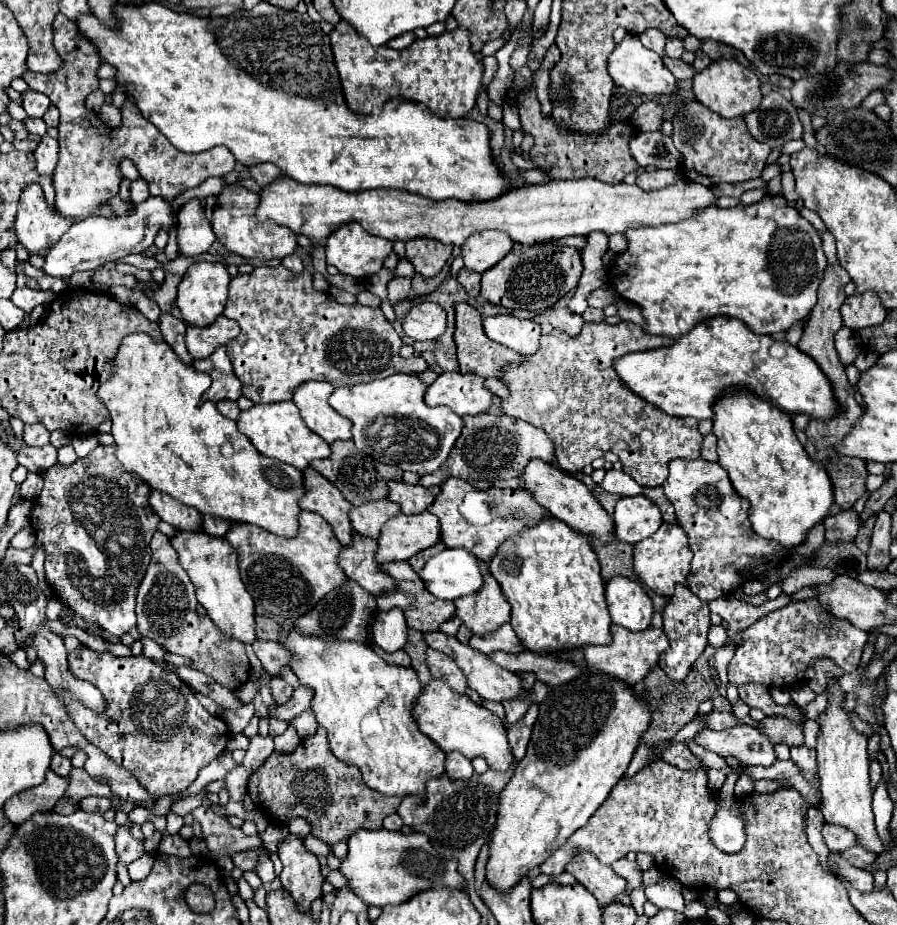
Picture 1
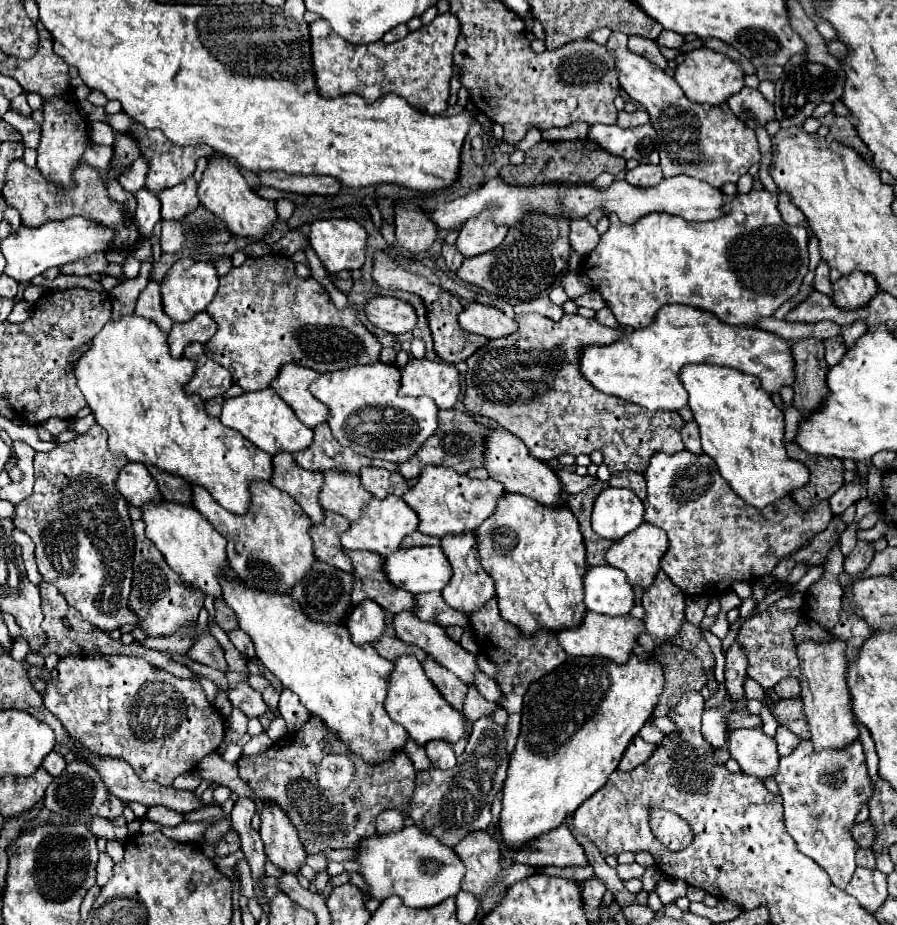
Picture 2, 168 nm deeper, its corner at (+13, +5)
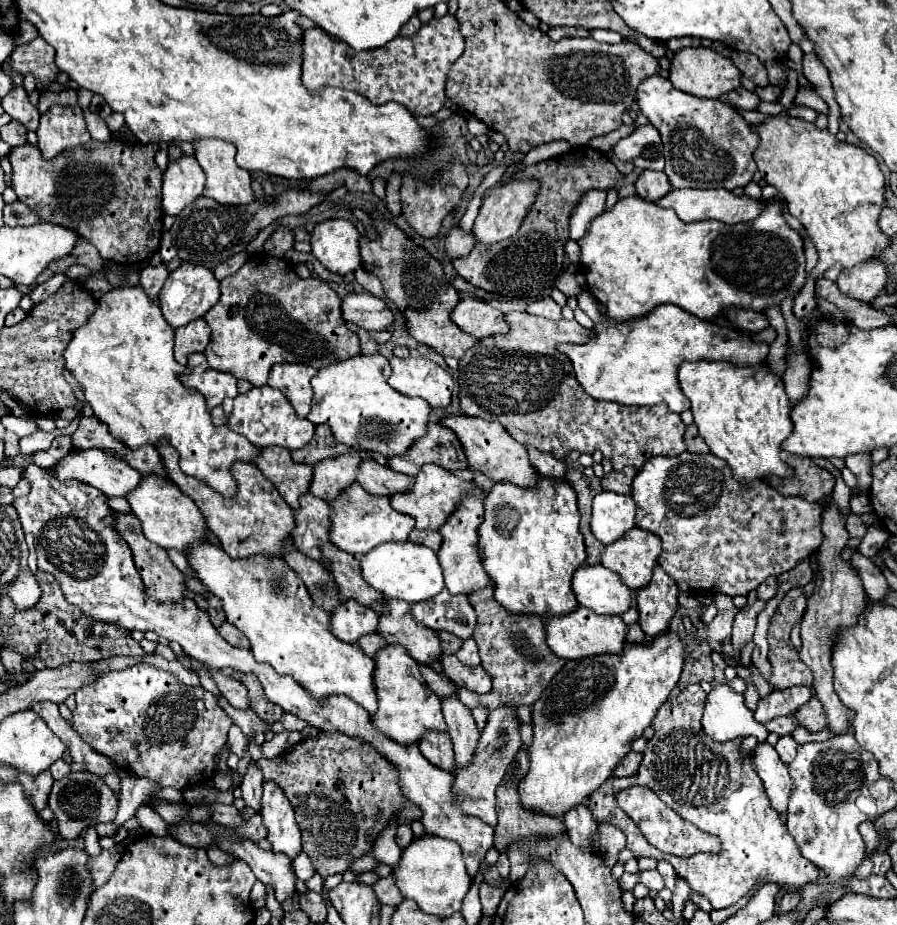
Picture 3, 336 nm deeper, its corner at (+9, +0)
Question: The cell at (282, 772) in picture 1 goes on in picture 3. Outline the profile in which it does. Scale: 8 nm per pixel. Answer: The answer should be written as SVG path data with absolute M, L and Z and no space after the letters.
M320 732L314 740L302 740L292 750L284 752L272 760L256 762L264 772L264 780L274 780L292 802L296 812L296 822L302 832L302 848L312 858L316 872L326 878L330 874L344 874L350 870L354 860L364 856L372 846L382 828L396 816L400 824L410 824L412 820L420 820L420 808L408 802L398 786L398 770L380 756L370 744L358 742L342 732Z

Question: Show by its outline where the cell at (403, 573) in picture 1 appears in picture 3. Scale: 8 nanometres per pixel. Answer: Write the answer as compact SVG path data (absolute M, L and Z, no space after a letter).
M324 544L320 546L322 550L322 564L330 570L338 590L340 590L340 600L356 600L364 606L372 606L374 602L382 602L384 596L376 590L372 590L372 586L368 586L360 574L360 558L362 556L354 556L348 554L344 550L338 550L334 544Z

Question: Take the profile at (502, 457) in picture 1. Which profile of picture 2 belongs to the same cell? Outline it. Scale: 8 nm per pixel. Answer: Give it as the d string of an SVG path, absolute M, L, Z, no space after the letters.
M442 409L438 413L438 429L436 433L422 445L422 449L416 453L414 459L400 463L398 469L406 479L414 479L420 475L420 471L426 465L436 465L436 467L450 467L456 473L468 473L470 469L484 467L484 449L486 449L486 439L488 439L490 429L484 427L482 423L474 421L472 415L456 409Z

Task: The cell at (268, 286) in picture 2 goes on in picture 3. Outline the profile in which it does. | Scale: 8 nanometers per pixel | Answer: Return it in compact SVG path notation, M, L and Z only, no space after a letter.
M256 254L246 260L246 264L232 276L220 282L220 300L204 316L212 328L210 344L206 348L208 364L220 372L228 372L236 378L248 380L254 386L264 386L268 372L280 362L300 362L314 366L316 370L358 356L360 340L356 332L348 330L340 316L340 296L320 278L300 278L284 258L274 258L270 254Z

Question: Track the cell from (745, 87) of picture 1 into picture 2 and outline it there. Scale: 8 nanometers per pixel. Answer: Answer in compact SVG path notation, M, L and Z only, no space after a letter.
M704 47L688 51L684 55L684 61L676 67L674 79L682 87L684 95L690 101L700 103L700 105L722 105L728 101L728 97L740 93L740 89L744 87L744 73L740 65L728 59L726 55L716 53L712 49L704 49Z

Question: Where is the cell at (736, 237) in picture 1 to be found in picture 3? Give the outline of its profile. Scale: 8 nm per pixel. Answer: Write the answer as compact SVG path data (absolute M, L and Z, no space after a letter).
M634 194L620 198L610 210L596 216L588 232L578 240L578 246L590 292L606 308L610 318L622 322L646 316L666 302L702 320L712 320L732 306L762 312L768 306L780 306L782 300L798 292L806 280L804 242L796 230L788 228L776 202L768 204L756 220L728 226L718 220L682 222L670 208L660 208Z

